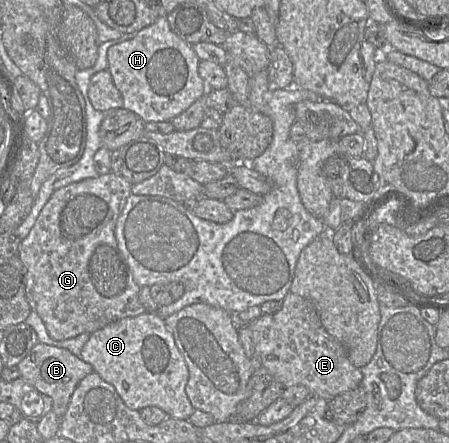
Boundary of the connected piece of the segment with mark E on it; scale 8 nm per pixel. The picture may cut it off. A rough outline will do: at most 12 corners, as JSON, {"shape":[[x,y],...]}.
{"shape":[[289,292],[249,328],[261,365],[285,388],[331,401],[360,369]]}

